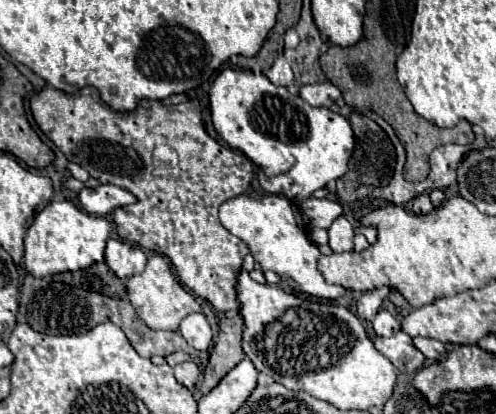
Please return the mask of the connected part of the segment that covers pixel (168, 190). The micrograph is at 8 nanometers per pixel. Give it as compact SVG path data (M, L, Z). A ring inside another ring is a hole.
M46 87L30 99L30 109L38 127L54 141L54 145L66 155L68 161L78 161L100 183L118 185L138 199L132 205L114 209L112 213L116 231L124 241L166 255L172 261L180 281L198 297L208 299L214 309L238 309L236 275L240 271L244 255L248 255L250 249L246 247L246 243L242 243L242 239L234 237L222 227L218 219L218 207L224 201L246 193L254 177L254 165L248 157L246 165L236 165L234 151L220 145L206 133L197 99L170 106L159 100L142 100L134 111L118 113L100 99L100 93L94 87L84 87L76 95Z

